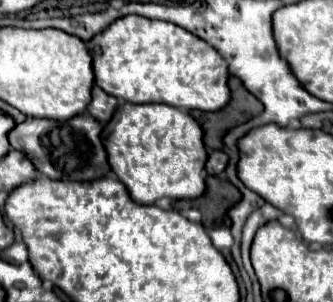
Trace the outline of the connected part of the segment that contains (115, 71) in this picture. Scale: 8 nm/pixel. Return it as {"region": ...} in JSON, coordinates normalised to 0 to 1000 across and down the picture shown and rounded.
{"region":[[[366,53],[270,132],[288,278],[366,338],[492,338],[523,358],[649,371],[691,338],[685,212],[589,113],[492,66]]]}

